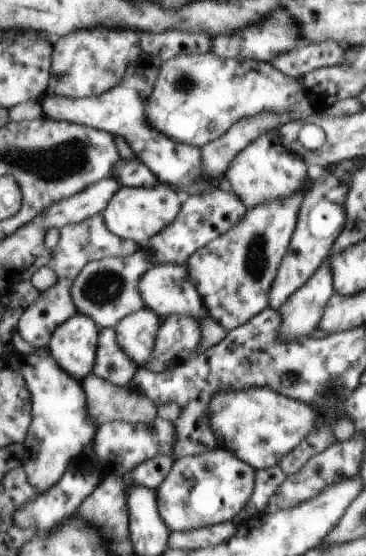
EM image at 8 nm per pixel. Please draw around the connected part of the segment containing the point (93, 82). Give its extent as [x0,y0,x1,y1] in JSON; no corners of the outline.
[47,28,143,97]

